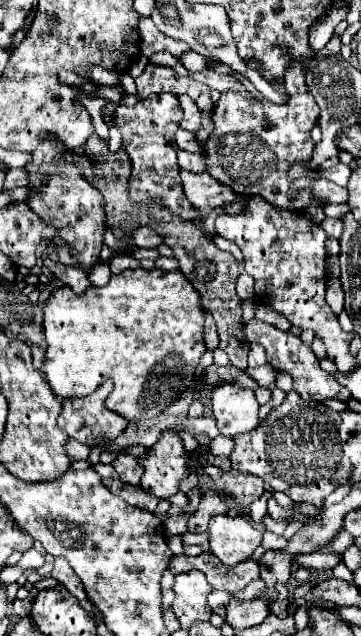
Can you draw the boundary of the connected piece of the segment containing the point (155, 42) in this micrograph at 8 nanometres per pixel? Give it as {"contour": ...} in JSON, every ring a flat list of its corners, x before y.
{"contour":[[151,17,139,19,139,39,141,39,141,53,145,57,149,57,151,53,157,53,157,51,165,51,165,53,171,53,173,57,179,57,183,51,189,51,185,47,185,43,169,39,161,31,157,31]]}

